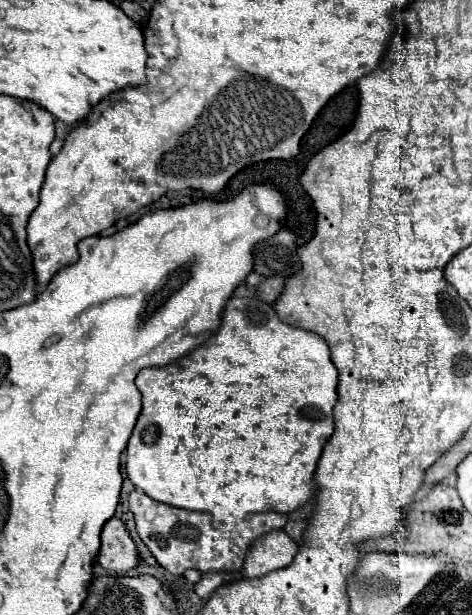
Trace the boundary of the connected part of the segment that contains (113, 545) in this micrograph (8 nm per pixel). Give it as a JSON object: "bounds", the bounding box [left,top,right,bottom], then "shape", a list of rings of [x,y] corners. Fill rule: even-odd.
{"bounds":[97,516,137,572],"shape":[[[115,516],[103,526],[97,562],[115,572],[129,572],[137,566],[137,546],[125,524]]]}

